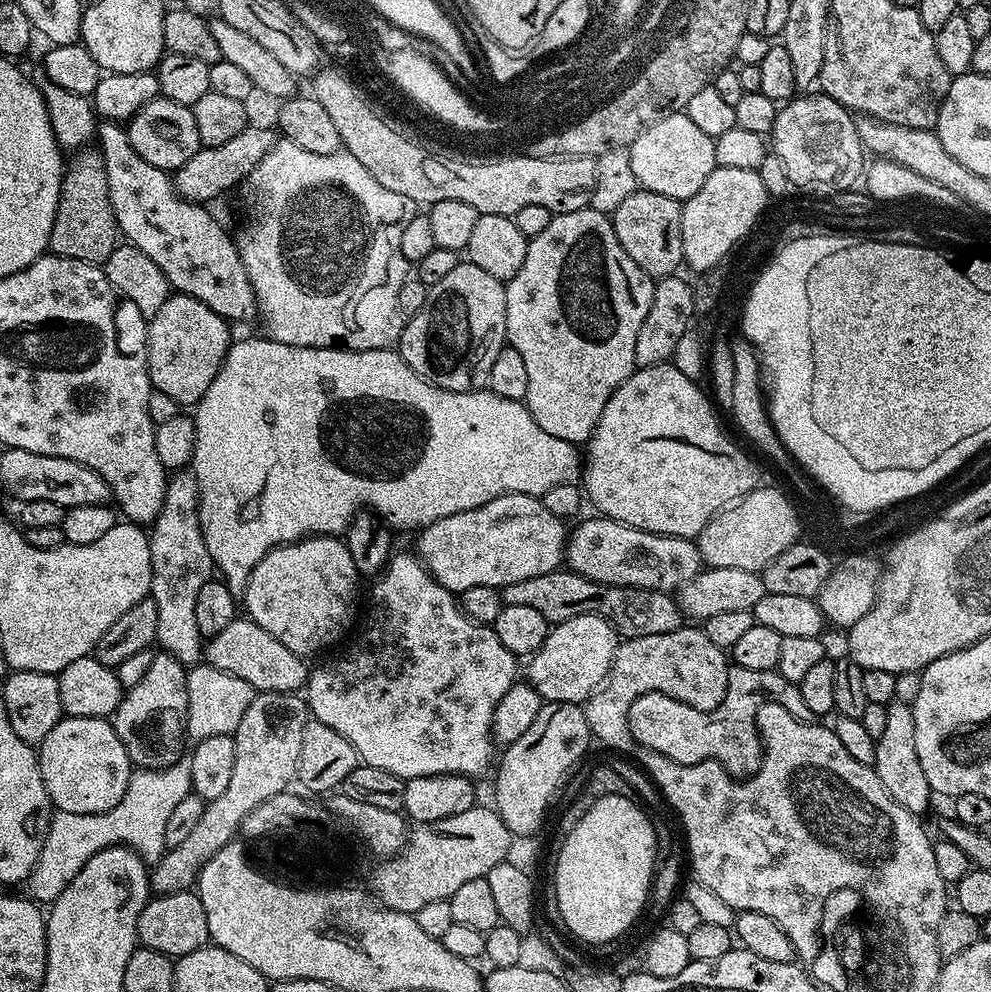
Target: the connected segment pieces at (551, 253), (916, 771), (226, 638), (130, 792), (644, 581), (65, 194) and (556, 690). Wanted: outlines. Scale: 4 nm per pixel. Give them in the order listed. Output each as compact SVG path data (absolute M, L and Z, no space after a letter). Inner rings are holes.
M591 206L573 212L562 212L553 215L552 221L542 233L529 239L526 258L522 261L522 266L514 278L507 281L504 293L506 294L506 337L507 343L518 354L522 354L524 365L526 366L527 389L526 403L534 422L546 430L546 434L554 434L554 438L562 438L566 442L577 446L587 445L588 439L592 436L592 431L598 426L598 418L602 418L602 410L606 410L606 402L610 402L610 394L630 378L637 367L635 364L635 342L638 337L638 330L642 327L642 322L650 313L651 300L654 298L655 283L653 277L640 269L638 262L622 250L622 242L618 242L618 234L614 234L614 226L611 219L605 213L594 210Z
M895 702L886 707L886 727L882 738L876 740L876 763L874 765L878 778L882 778L882 786L886 786L886 794L898 802L915 816L923 817L928 803L934 800L930 782L926 782L926 773L922 770L922 762L918 762L918 750L914 746L914 714L911 704Z
M250 618L232 620L221 633L205 641L202 652L208 664L242 678L259 692L299 693L308 683L309 665L304 665L307 663L302 662L298 654L286 649L282 642L267 634Z
M177 762L169 768L142 768L133 771L130 782L126 786L126 794L122 794L122 802L114 806L114 810L106 810L98 814L70 814L57 811L50 823L48 833L42 846L42 854L34 866L31 876L26 881L31 899L41 905L51 905L52 901L70 886L74 874L98 854L98 850L113 848L122 844L139 852L149 865L154 865L164 857L166 851L166 821L170 813L182 798L192 792L192 775L190 763Z
M599 514L593 517L593 520L581 519L581 524L573 532L571 529L564 545L567 567L580 576L603 584L627 588L658 588L672 594L702 570L700 551L691 539L659 536Z
M96 146L85 147L73 156L76 157L67 161L64 170L60 201L48 247L53 256L103 265L118 247L114 208L110 204L110 194L107 193L106 166L100 149Z
M582 614L555 625L546 642L532 653L528 664L527 683L538 690L545 702L580 704L588 699L608 678L612 659L616 653L618 633L612 623L594 614Z

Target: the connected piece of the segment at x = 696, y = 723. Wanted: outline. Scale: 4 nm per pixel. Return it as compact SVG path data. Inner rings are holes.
M732 664L726 672L724 691L711 710L683 704L661 692L651 692L634 698L634 702L628 707L630 734L643 748L654 750L679 764L705 764L708 760L715 760L725 766L731 765L731 760L744 764L748 756L755 752L757 755L758 740L755 735L747 736L736 728L743 724L755 725L758 707L756 692L761 692L771 703L780 704L790 710L794 718L811 724L817 723L818 717L810 714L799 684L782 678L775 670L746 670L746 666ZM732 724L736 728L732 728Z

